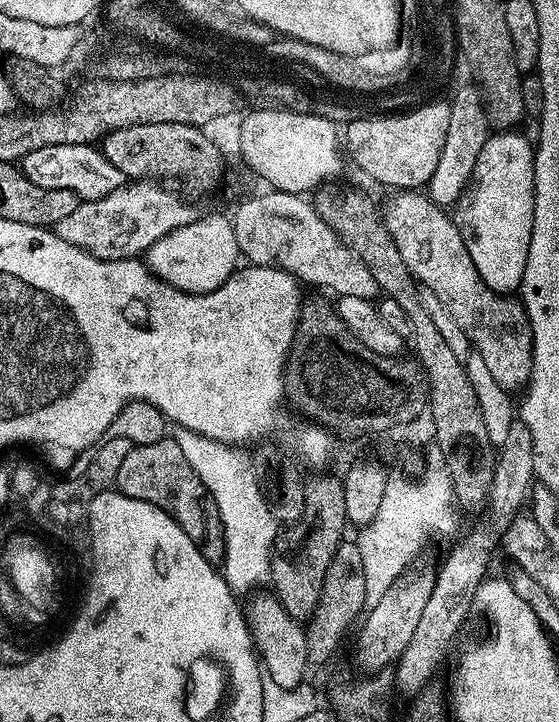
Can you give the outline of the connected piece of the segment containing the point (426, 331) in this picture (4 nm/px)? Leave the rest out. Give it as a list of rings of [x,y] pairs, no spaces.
[[[336,186],[316,189],[315,210],[322,222],[326,222],[336,237],[368,267],[370,274],[374,274],[377,289],[384,296],[394,298],[394,302],[406,310],[406,318],[410,318],[412,323],[410,348],[416,351],[415,359],[428,378],[432,432],[436,435],[434,444],[440,450],[440,460],[452,483],[455,503],[459,511],[461,508],[464,512],[483,513],[488,503],[490,486],[494,482],[496,452],[486,432],[486,422],[483,421],[474,387],[467,378],[465,363],[454,358],[453,351],[446,346],[445,339],[434,326],[425,297],[420,297],[421,285],[410,274],[406,262],[402,262],[402,254],[398,254],[398,246],[394,246],[394,238],[390,238],[390,230],[386,230],[384,225],[381,209],[375,208],[371,198],[356,188],[332,187]]]

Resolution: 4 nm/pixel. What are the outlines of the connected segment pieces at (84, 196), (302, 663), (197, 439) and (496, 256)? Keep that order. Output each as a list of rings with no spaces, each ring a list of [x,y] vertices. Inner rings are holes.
[[[91,143],[42,146],[38,150],[27,152],[19,161],[18,167],[34,186],[42,186],[46,190],[74,190],[81,201],[106,198],[106,194],[118,190],[126,183],[122,170],[118,170],[118,166],[114,166],[104,157],[103,151]]]
[[[253,595],[246,604],[246,619],[252,630],[255,651],[263,671],[278,686],[282,686],[282,690],[299,688],[305,683],[304,668],[309,667],[305,629],[280,605],[275,595],[267,595]]]
[[[176,428],[174,439],[182,454],[186,454],[186,462],[190,462],[194,474],[198,474],[206,486],[210,498],[214,498],[214,506],[218,506],[218,518],[222,522],[224,535],[223,578],[237,597],[247,597],[255,584],[269,583],[278,539],[278,521],[272,514],[272,505],[264,496],[264,489],[260,487],[253,457],[247,456],[241,447],[219,444],[185,428]]]
[[[520,130],[493,131],[478,154],[478,162],[474,162],[472,177],[468,179],[464,193],[454,205],[454,219],[462,234],[466,254],[470,254],[470,262],[474,262],[474,270],[478,270],[482,282],[486,282],[490,290],[501,294],[515,293],[526,270],[526,254],[530,250],[530,234],[534,230],[535,161],[533,141],[528,141]]]

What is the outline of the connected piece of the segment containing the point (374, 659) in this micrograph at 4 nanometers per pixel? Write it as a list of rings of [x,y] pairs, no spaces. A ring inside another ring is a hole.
[[[415,568],[406,570],[387,591],[375,597],[359,625],[360,633],[359,628],[355,633],[356,664],[364,674],[380,674],[387,664],[388,667],[395,665],[418,627],[418,618],[422,618],[422,609],[430,599],[430,590],[434,590],[436,577],[432,568]]]

